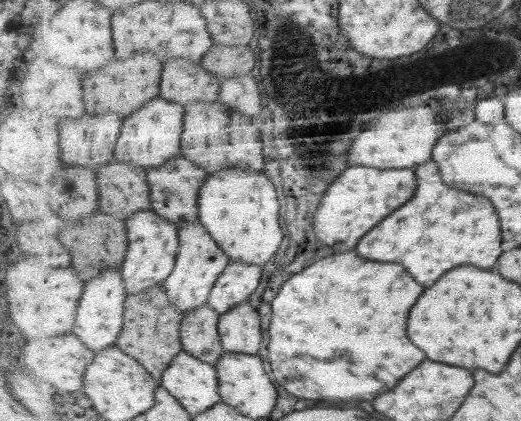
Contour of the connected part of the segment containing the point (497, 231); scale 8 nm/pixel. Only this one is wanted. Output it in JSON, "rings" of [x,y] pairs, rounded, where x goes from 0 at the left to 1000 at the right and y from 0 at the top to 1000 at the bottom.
{"rings":[[[835,378],[823,387],[810,387],[797,401],[806,425],[798,468],[785,482],[785,492],[774,492],[770,501],[762,501],[762,511],[739,520],[739,530],[731,530],[731,539],[724,539],[724,549],[712,549],[689,577],[689,587],[685,587],[689,606],[704,610],[704,615],[720,615],[720,620],[774,625],[777,634],[785,634],[789,653],[820,682],[831,682],[858,644],[866,644],[881,629],[916,629],[916,634],[931,634],[931,639],[950,634],[954,620],[967,606],[969,591],[965,591],[962,515],[958,515],[946,477],[927,463],[904,463],[904,458],[889,458],[889,454],[862,444],[852,432],[845,387],[839,387]]]}

